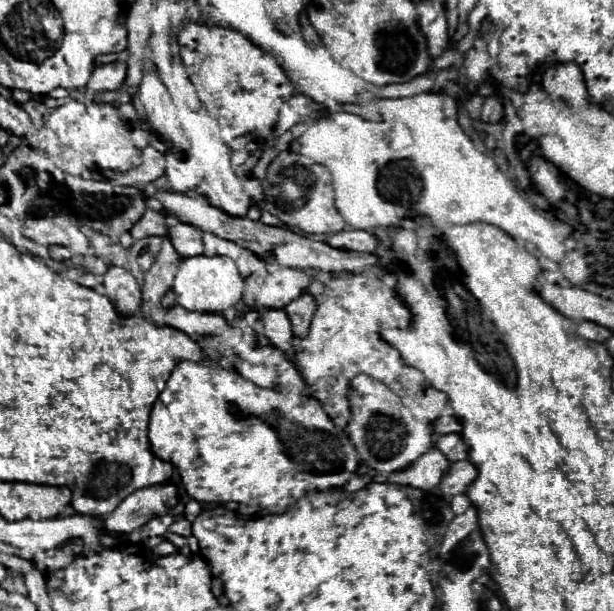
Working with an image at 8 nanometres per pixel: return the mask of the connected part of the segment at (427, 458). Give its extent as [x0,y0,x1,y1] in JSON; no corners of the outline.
[388,447,450,489]

